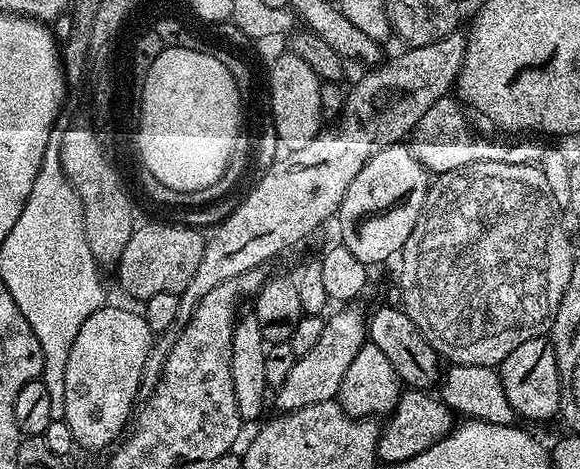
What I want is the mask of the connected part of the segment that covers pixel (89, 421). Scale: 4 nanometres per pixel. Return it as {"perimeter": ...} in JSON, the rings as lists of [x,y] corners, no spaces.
{"perimeter":[[[103,306],[80,326],[76,340],[72,343],[72,350],[69,351],[68,366],[65,367],[64,375],[64,420],[72,429],[72,438],[79,449],[106,448],[114,439],[117,441],[123,435],[136,408],[134,399],[139,399],[140,396],[144,362],[150,353],[151,343],[152,333],[145,315],[138,313],[137,316],[126,308]]]}

